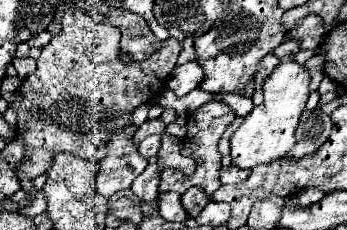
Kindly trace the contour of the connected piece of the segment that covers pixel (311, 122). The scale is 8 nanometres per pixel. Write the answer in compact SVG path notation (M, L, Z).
M315 110L311 114L305 112L295 130L297 142L291 148L289 156L285 156L285 158L299 160L299 158L315 152L321 144L325 144L329 134L331 134L331 118L327 114L323 114L321 110Z

